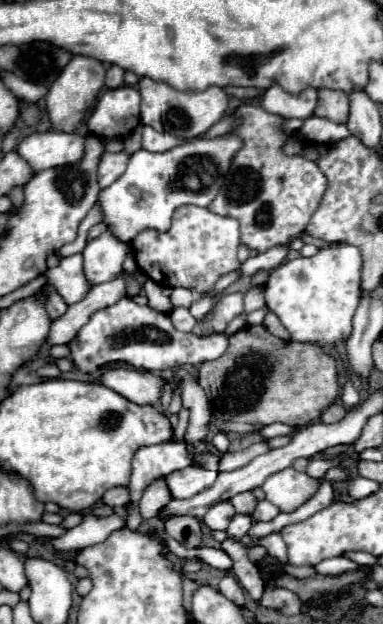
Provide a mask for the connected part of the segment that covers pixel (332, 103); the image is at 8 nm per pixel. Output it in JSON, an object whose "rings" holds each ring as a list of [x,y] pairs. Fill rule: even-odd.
{"rings":[[[320,89],[318,91],[318,107],[314,115],[326,117],[336,123],[346,123],[348,119],[348,95],[336,89]]]}

